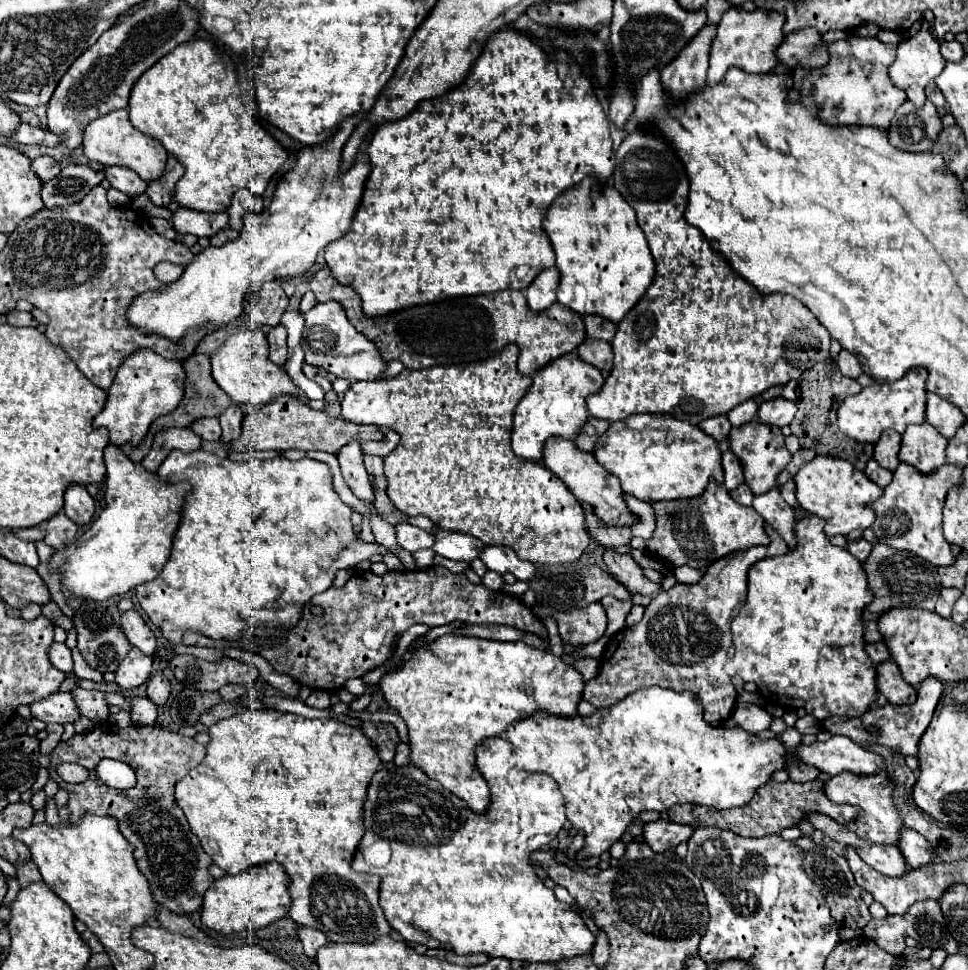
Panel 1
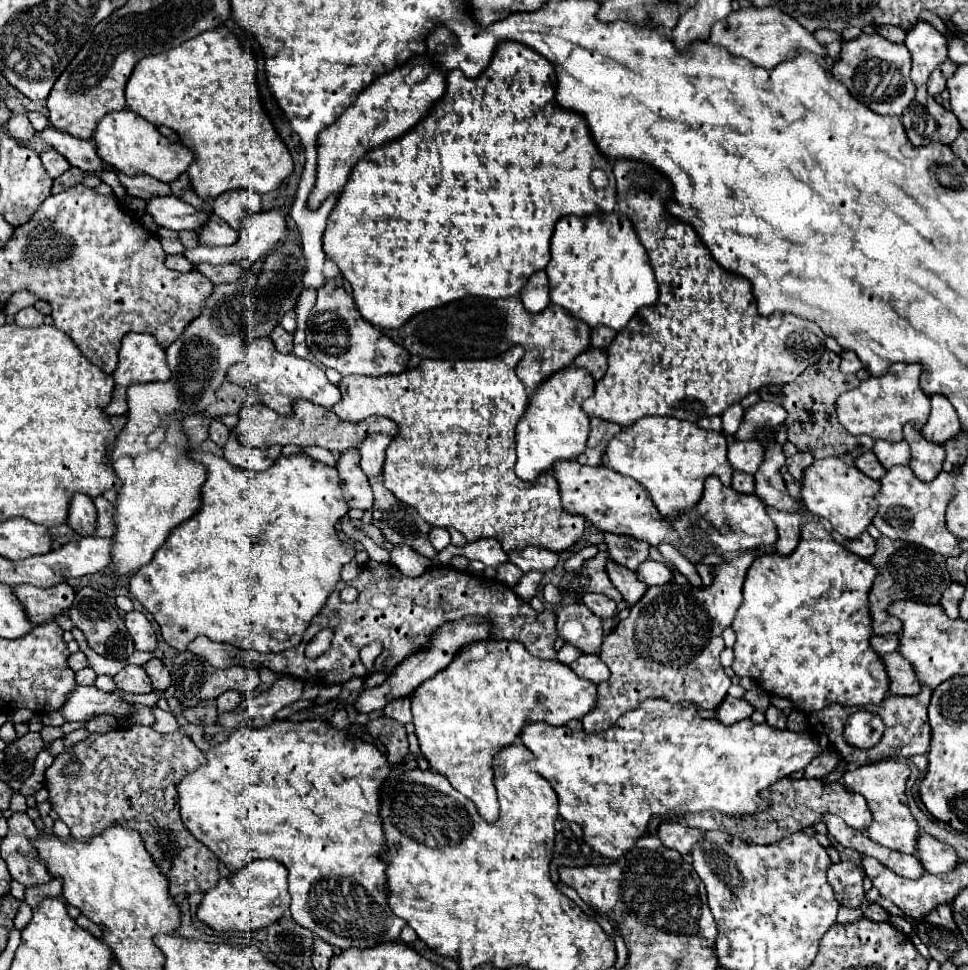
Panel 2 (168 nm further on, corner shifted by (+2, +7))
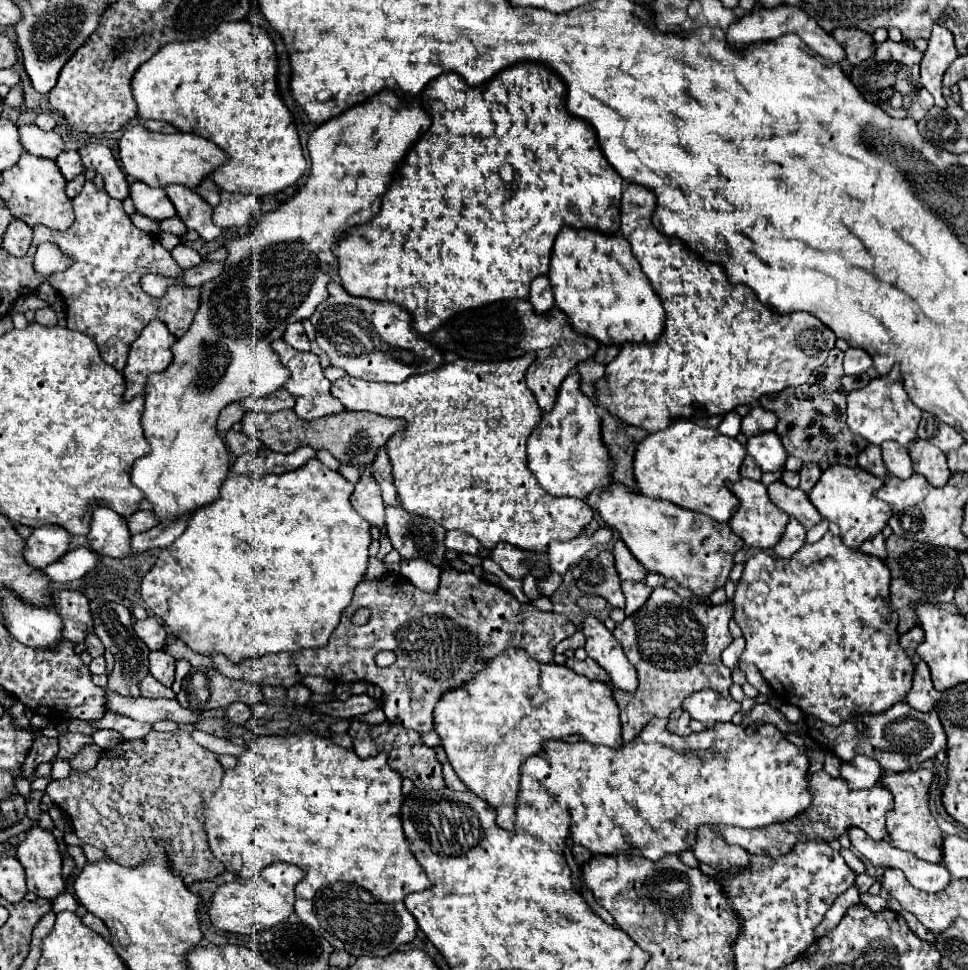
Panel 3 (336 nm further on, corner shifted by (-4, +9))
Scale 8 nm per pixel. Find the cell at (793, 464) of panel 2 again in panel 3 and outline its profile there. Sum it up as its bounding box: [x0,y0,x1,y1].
[800,463,820,493]

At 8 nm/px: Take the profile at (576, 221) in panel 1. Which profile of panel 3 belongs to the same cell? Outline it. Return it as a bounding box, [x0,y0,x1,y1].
[550,227,664,345]

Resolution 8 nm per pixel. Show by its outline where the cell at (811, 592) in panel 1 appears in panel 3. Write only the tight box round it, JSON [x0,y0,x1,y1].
[734,533,914,725]

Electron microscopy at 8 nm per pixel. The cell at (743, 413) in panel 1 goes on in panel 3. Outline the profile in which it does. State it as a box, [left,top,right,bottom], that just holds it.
[718,411,740,437]

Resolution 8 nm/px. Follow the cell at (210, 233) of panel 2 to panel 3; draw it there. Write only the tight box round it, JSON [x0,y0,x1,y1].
[166,185,222,241]

